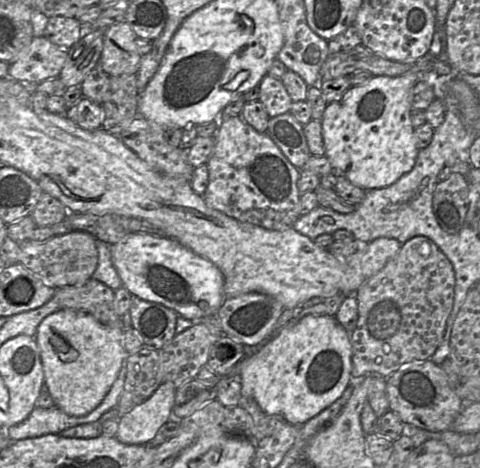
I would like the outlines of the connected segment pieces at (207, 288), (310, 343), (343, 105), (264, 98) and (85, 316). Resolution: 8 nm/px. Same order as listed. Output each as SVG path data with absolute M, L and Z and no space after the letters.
M131 233L118 243L111 245L112 261L124 286L133 297L161 304L175 310L179 316L197 320L218 313L224 299L224 276L219 268L177 241L149 234Z
M308 315L298 320L297 322L281 329L276 335L267 340L258 349L251 352L248 349L247 356L239 363L238 373L236 376L241 382L241 393L243 398L254 399L259 407L267 414L281 418L283 421L290 425L301 426L317 416L324 409L329 407L333 402L340 398L349 385L351 380L351 369L352 369L352 346L350 342L350 334L347 333L344 328L338 323L335 317L331 316L319 316L319 315Z
M430 57L416 64L400 76L374 76L365 84L351 86L341 100L326 106L321 120L322 138L325 156L336 177L344 176L368 191L388 187L412 170L419 149L410 119L411 92L419 80L431 80L433 76L428 70Z
M266 75L258 85L259 101L270 118L290 112L292 99L281 79Z
M61 309L47 316L38 326L35 341L40 351L44 383L55 405L71 416L87 415L103 401L128 357L121 320L118 325L109 325L84 311Z

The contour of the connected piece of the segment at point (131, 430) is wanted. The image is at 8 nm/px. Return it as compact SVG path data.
M163 382L144 402L119 418L117 439L129 445L148 445L169 421L176 387Z

